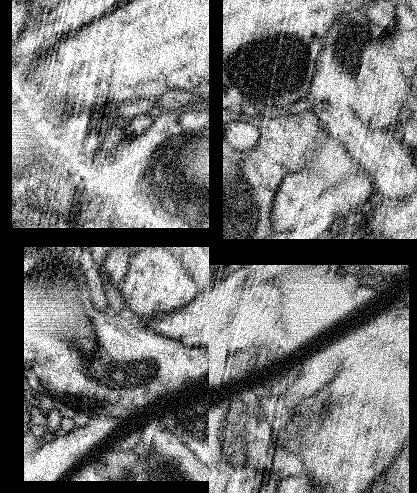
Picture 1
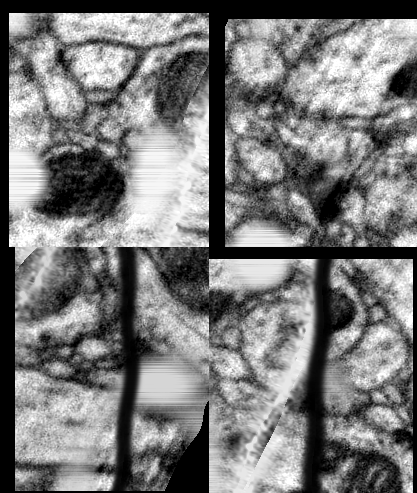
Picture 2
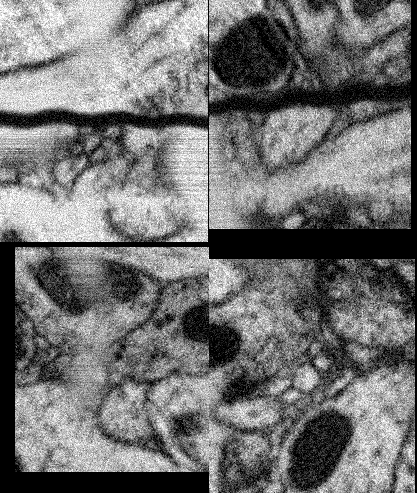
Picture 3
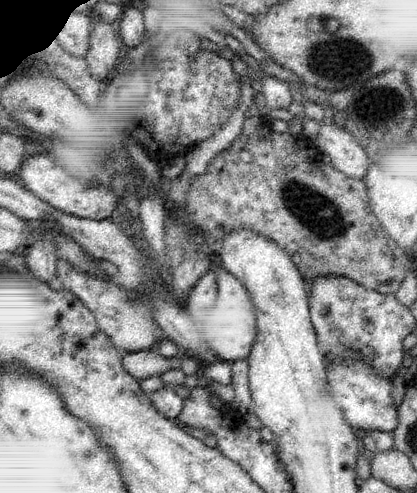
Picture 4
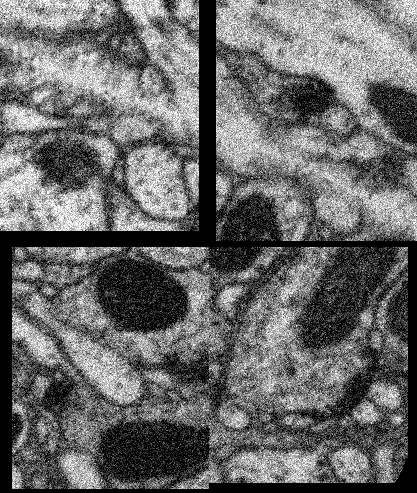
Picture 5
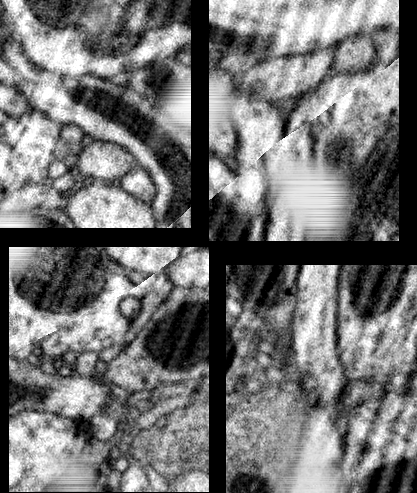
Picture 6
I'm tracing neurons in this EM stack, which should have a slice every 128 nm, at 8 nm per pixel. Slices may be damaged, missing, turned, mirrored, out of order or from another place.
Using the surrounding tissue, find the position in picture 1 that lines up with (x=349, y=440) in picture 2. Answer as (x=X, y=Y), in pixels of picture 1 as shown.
(x=133, y=388)

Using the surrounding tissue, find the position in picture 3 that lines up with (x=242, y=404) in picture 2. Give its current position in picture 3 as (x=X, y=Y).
(x=246, y=380)

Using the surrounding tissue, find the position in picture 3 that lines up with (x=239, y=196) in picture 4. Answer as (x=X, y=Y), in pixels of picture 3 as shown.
(x=244, y=295)

